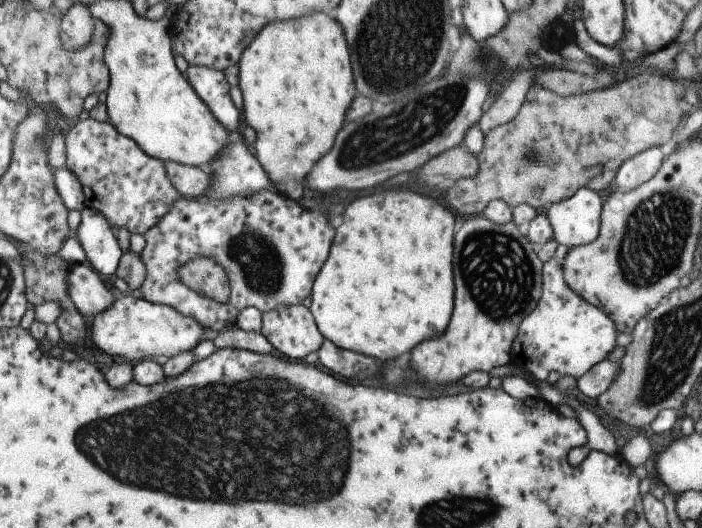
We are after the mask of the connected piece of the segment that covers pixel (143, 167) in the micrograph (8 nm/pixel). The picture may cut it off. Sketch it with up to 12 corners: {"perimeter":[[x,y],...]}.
{"perimeter":[[108,121],[65,135],[63,168],[110,226],[143,235],[182,198]]}

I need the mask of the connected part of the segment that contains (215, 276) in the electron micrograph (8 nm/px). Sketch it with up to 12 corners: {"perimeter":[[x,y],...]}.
{"perimeter":[[211,258],[179,266],[179,282],[225,304],[230,283]]}

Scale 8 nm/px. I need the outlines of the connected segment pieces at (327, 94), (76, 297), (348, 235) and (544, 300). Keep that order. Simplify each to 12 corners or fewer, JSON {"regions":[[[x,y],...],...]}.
{"regions":[[[325,14],[265,24],[237,65],[250,149],[297,201],[355,96]],[[71,264],[67,296],[81,316],[95,316],[113,296],[89,264]],[[370,190],[333,224],[308,309],[379,364],[441,336],[453,220]],[[542,263],[539,300],[509,360],[578,379],[615,348],[615,324]]]}

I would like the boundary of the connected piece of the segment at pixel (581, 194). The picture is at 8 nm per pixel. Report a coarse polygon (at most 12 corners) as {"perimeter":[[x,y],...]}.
{"perimeter":[[586,186],[546,211],[567,248],[598,233],[602,202]]}

